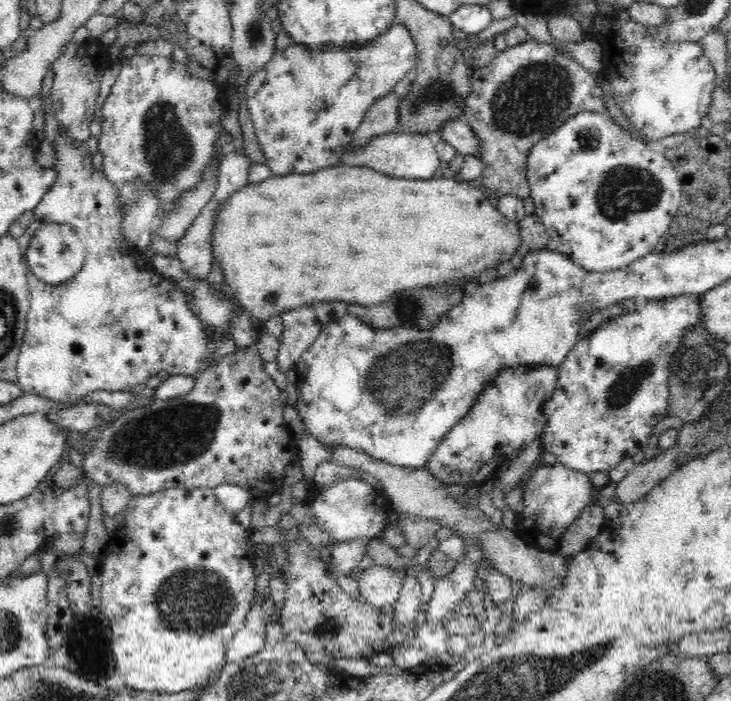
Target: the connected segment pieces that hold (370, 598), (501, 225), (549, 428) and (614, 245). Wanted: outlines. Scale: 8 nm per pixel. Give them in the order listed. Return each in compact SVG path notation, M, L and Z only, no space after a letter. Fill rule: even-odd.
M374 565L362 572L358 584L361 600L372 608L386 613L398 602L405 576L392 571L392 567Z
M338 165L336 167L328 167L326 169L318 170L314 173L305 173L305 174L288 174L284 176L273 175L270 178L266 178L266 180L262 180L262 182L256 182L256 184L248 183L247 186L240 188L240 190L236 190L224 200L224 202L220 202L220 206L218 206L218 210L216 210L216 216L214 216L214 222L211 232L210 239L210 248L212 249L213 255L212 260L213 264L217 264L220 266L220 271L222 271L222 277L224 277L224 283L231 292L231 296L235 298L235 302L239 304L239 308L241 311L249 317L252 322L268 322L272 316L282 316L282 314L286 314L286 312L290 312L290 310L298 310L298 308L302 308L302 306L318 304L318 302L347 302L352 304L358 304L362 306L372 306L378 304L378 302L391 298L398 292L399 290L408 290L414 288L422 288L431 287L435 288L437 286L428 286L428 284L442 284L442 280L452 280L454 276L468 276L468 274L476 274L476 272L482 272L490 267L493 267L492 264L498 264L501 260L507 260L513 254L519 253L523 250L521 245L521 238L519 235L519 225L518 222L510 222L509 220L504 219L502 215L500 215L500 211L495 206L495 200L486 196L484 191L481 188L476 188L470 185L469 182L456 182L456 179L446 180L444 178L438 178L434 180L434 178L430 178L427 180L411 180L404 178L394 178L388 177L387 175L382 175L380 173L376 173L373 169L363 168L363 167L348 167L343 165Z
M684 294L676 297L664 297L657 300L648 300L648 302L639 310L612 318L589 334L587 338L581 339L576 346L570 350L570 354L565 358L564 362L558 366L558 386L556 392L552 394L552 398L544 404L545 426L542 432L542 446L544 451L552 452L557 458L557 462L568 468L590 474L590 472L609 471L616 465L629 464L632 456L636 452L640 452L642 446L648 442L650 429L660 420L662 414L666 412L668 404L668 373L669 364L672 362L673 354L676 352L679 340L685 335L691 324L701 324L699 317L699 295Z
M599 112L573 114L553 134L536 142L526 160L526 173L535 216L548 233L546 247L566 255L587 272L624 269L654 252L682 202L678 175L667 158L632 138L609 114Z

